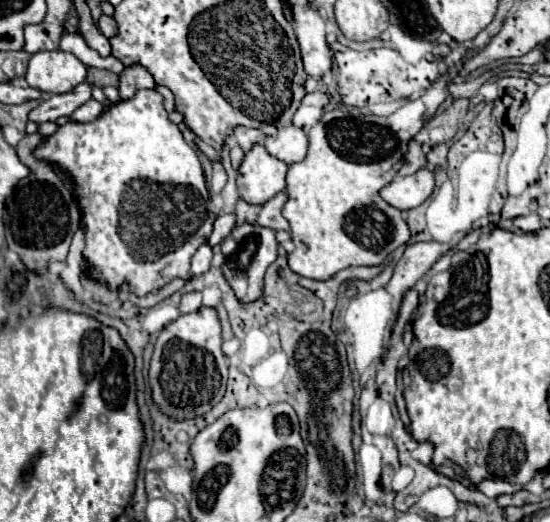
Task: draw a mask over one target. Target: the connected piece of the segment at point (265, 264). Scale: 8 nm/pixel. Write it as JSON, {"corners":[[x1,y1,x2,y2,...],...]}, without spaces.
{"corners":[[235,226,233,232,223,240,221,250,225,254,225,264,223,264,223,274,231,288,235,290,237,298,241,302,253,302,261,296,263,292,263,274,269,268,269,264,275,262,277,258,277,240,275,240,275,230,271,228,261,228,261,226]]}

